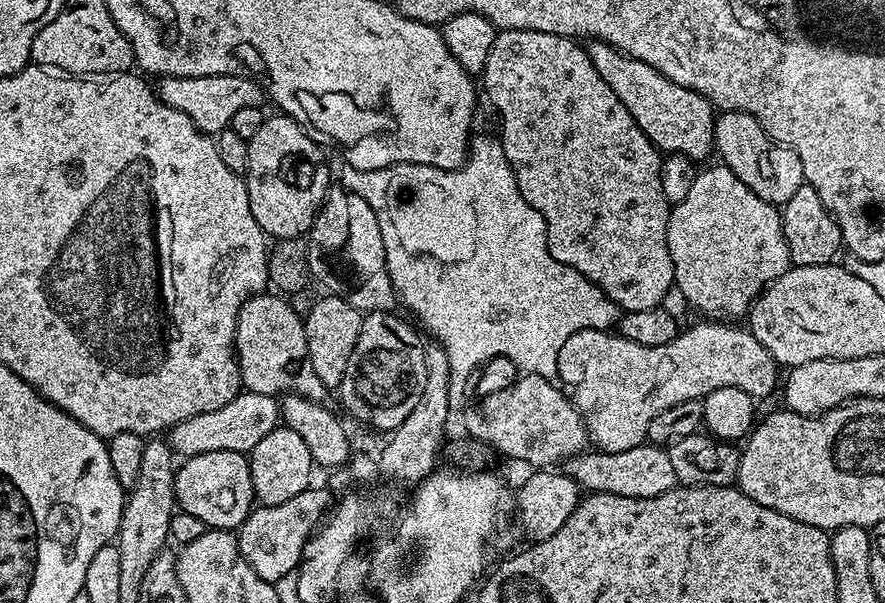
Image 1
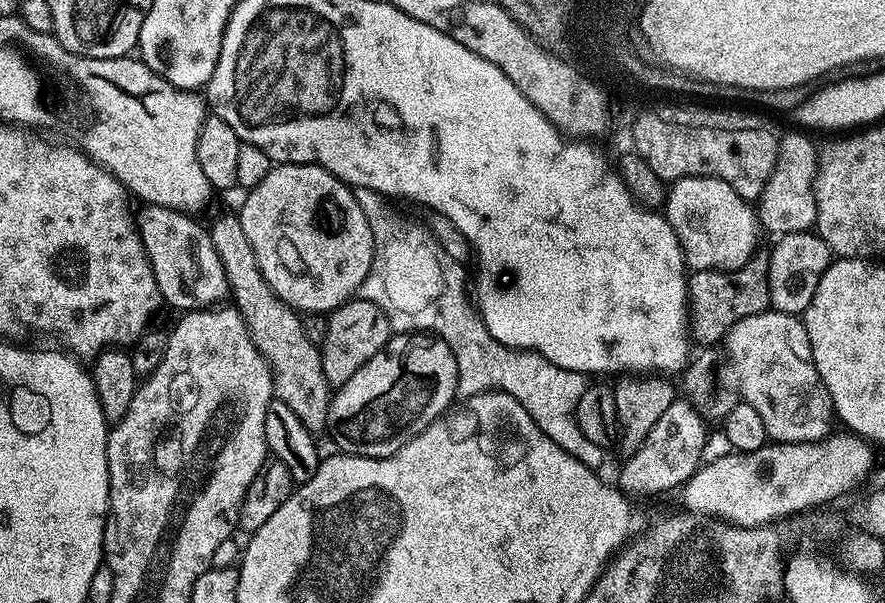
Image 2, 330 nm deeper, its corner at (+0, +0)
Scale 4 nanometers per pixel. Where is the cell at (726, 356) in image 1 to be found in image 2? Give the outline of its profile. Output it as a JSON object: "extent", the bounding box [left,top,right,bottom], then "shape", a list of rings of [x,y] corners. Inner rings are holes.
{"extent":[726,310,833,443],"shape":[[[775,310],[750,314],[739,320],[729,330],[726,337],[727,344],[729,358],[736,363],[737,370],[744,375],[743,403],[754,406],[754,410],[758,410],[762,422],[766,422],[769,437],[775,443],[814,442],[815,440],[823,440],[833,431],[832,399],[818,374],[818,366],[814,366],[814,354],[810,350],[810,338],[806,338],[804,322],[800,316],[791,316]]]}

